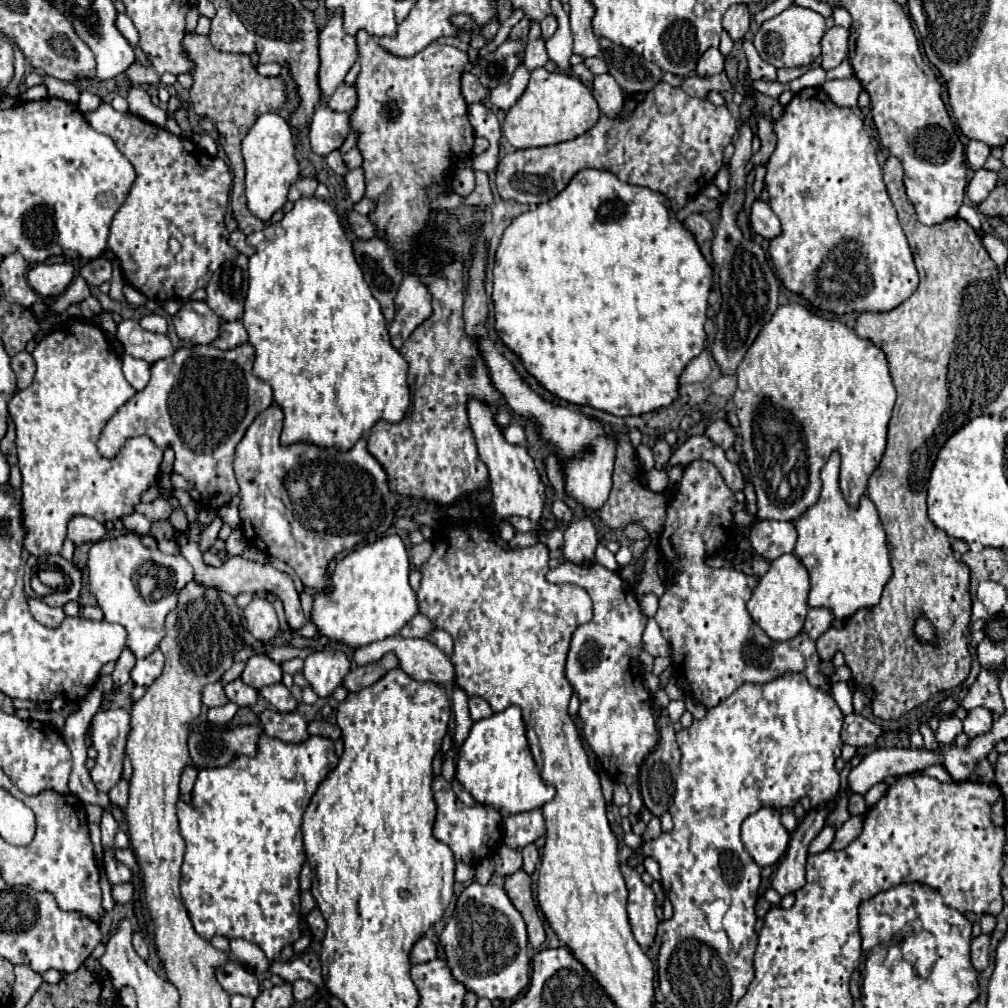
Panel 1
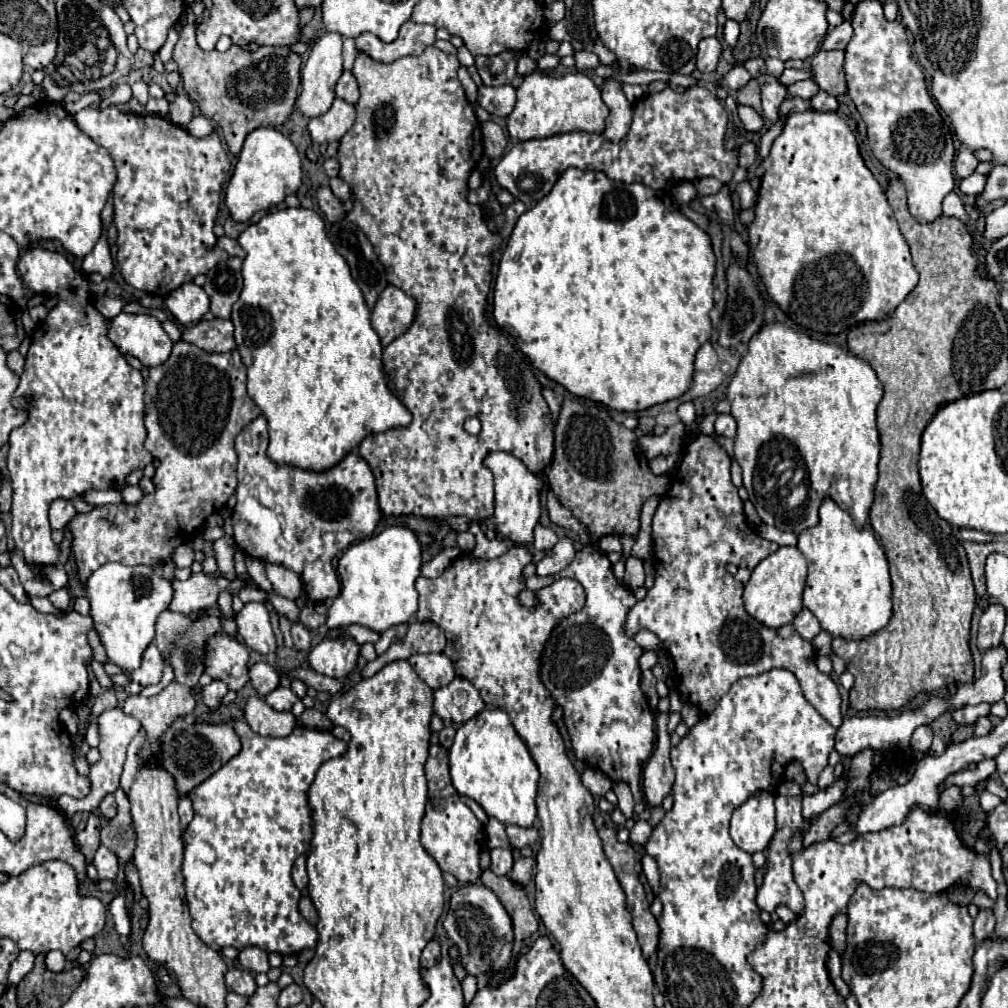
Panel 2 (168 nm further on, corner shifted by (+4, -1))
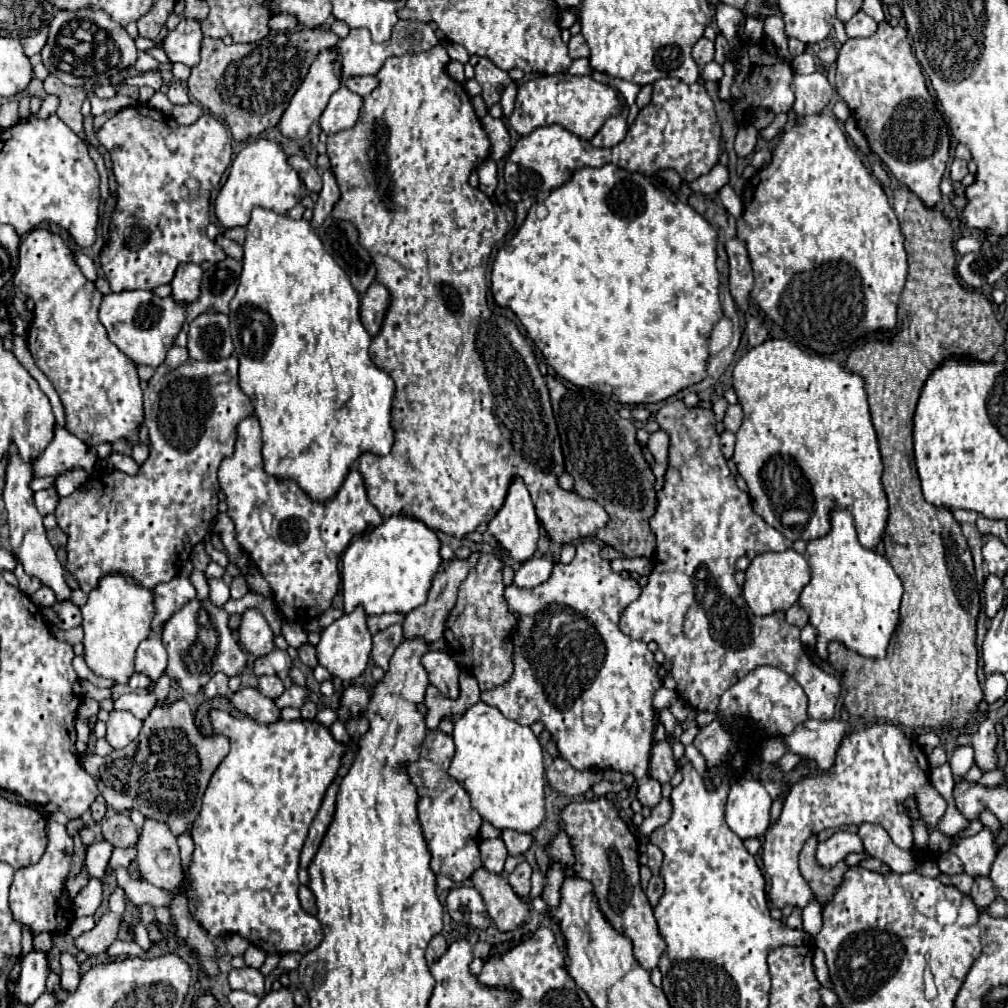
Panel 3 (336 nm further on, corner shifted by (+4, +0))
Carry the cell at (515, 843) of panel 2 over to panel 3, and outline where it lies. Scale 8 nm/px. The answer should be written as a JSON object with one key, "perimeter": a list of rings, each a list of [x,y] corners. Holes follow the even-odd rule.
{"perimeter":[[[503,830],[501,838],[503,838],[505,846],[507,846],[509,856],[525,854],[533,844],[533,836],[531,834],[521,834],[521,832],[515,832],[515,830]]]}

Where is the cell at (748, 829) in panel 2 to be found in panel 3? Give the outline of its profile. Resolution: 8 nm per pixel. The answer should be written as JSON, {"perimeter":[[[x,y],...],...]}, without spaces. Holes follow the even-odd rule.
{"perimeter":[[[739,778],[727,800],[727,826],[741,838],[763,838],[771,822],[771,796],[759,780]]]}

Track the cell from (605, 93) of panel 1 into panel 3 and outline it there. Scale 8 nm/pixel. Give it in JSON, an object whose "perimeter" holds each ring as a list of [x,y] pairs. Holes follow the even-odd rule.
{"perimeter":[[[623,106],[621,114],[617,118],[609,118],[603,124],[603,128],[591,140],[591,144],[597,148],[611,148],[611,146],[619,144],[627,134],[627,116],[629,116],[629,108]]]}

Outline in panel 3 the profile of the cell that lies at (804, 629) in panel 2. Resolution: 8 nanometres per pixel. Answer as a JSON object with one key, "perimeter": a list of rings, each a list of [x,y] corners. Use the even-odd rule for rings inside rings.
{"perimeter":[[[793,604],[785,614],[787,614],[787,622],[797,626],[797,628],[803,628],[803,626],[809,624],[809,616],[807,616],[807,612],[799,604]]]}

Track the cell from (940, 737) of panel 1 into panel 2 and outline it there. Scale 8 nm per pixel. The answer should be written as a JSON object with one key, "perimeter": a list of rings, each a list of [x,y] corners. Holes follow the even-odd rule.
{"perimeter":[[[977,703],[977,705],[965,705],[953,713],[953,719],[957,723],[975,723],[979,717],[987,717],[991,711],[989,703]]]}

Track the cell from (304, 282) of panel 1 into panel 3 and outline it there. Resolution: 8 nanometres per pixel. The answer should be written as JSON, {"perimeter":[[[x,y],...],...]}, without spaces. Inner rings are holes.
{"perimeter":[[[255,208],[245,226],[245,256],[237,294],[231,300],[231,336],[239,358],[239,386],[251,398],[263,428],[265,472],[295,480],[313,500],[329,500],[361,452],[389,454],[395,442],[395,384],[369,358],[371,336],[359,320],[359,294],[333,256],[327,254],[309,220],[293,220]]]}

